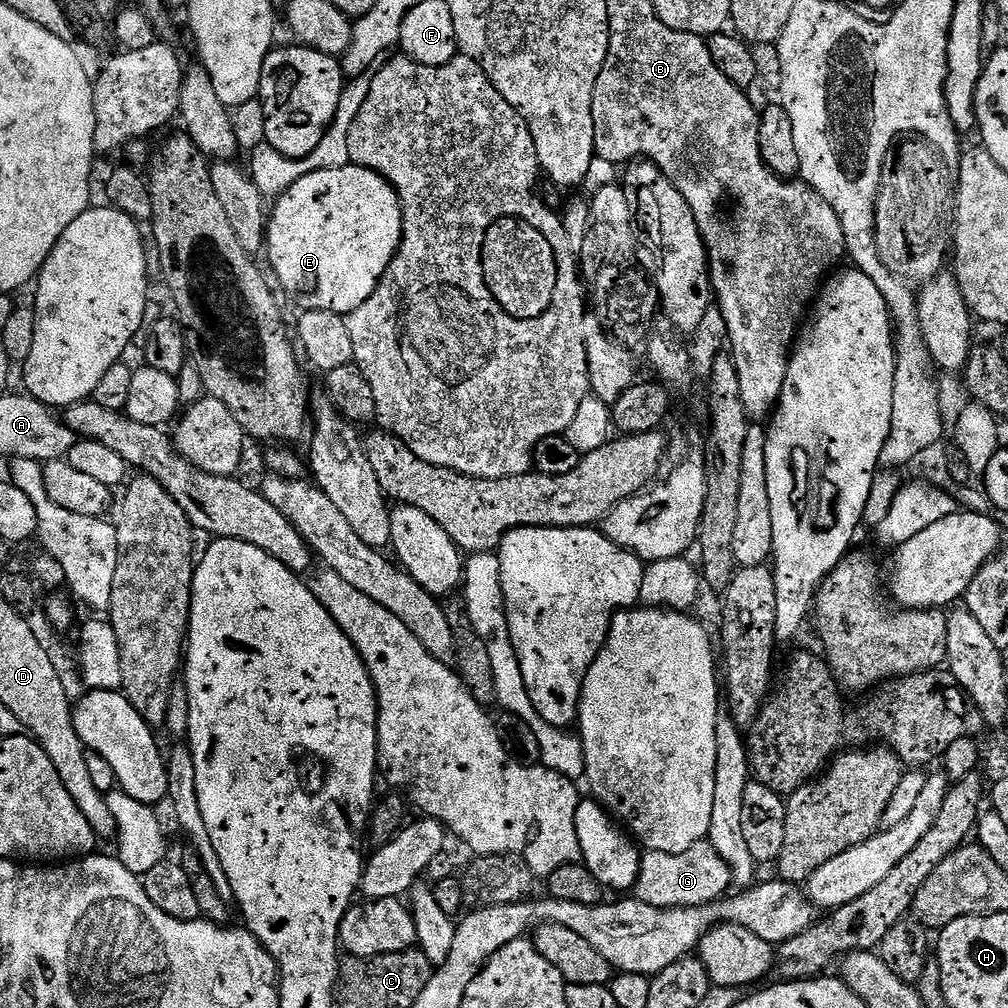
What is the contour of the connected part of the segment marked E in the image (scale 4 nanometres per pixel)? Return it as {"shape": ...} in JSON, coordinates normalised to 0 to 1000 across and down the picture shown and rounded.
{"shape":[[[348,161],[332,167],[312,169],[285,190],[273,195],[268,213],[264,218],[264,251],[265,265],[270,265],[269,273],[274,273],[273,281],[278,281],[277,289],[295,298],[299,307],[308,310],[335,310],[344,312],[355,308],[367,292],[375,284],[379,272],[385,267],[385,261],[393,251],[397,237],[399,219],[397,203],[393,191],[383,182],[381,176],[365,167],[360,167]]]}

